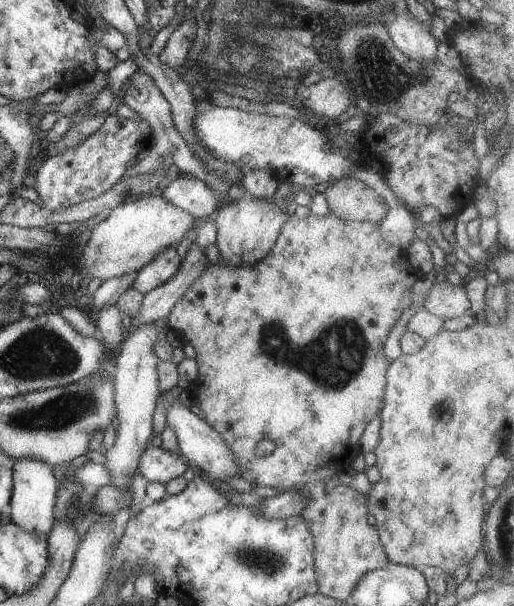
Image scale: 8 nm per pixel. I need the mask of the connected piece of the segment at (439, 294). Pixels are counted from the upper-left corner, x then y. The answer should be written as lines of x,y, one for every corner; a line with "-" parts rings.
440,277
427,293
423,308
431,314
441,317
444,321
454,319
470,313
470,302
466,296
466,290
463,286
453,285
447,279

